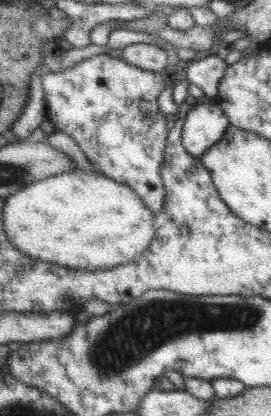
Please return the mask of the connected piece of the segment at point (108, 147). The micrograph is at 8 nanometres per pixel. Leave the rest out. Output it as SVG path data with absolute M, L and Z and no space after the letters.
M101 53L83 59L72 67L42 76L47 118L56 124L56 130L69 134L79 144L88 160L96 166L93 171L129 186L153 213L163 210L166 198L161 164L165 162L170 116L159 109L160 94L166 88L162 75L160 72L142 70L108 53Z

